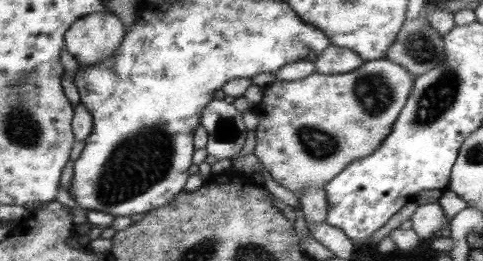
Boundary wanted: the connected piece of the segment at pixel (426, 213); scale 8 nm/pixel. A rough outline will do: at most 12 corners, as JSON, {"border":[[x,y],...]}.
{"border":[[438,202],[418,206],[410,221],[423,241],[441,237],[447,225]]}

